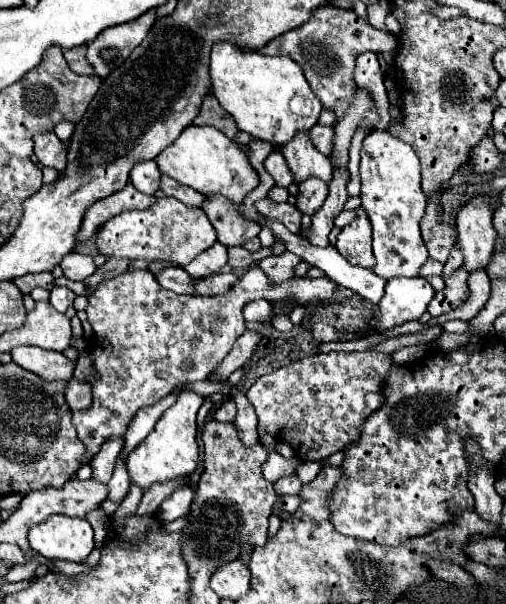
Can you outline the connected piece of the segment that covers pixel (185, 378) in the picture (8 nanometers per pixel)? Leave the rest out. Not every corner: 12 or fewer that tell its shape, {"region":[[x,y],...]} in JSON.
{"region":[[258,266],[222,296],[178,296],[148,270],[88,298],[92,404],[82,464],[178,384],[206,380],[258,298],[334,296]]}

